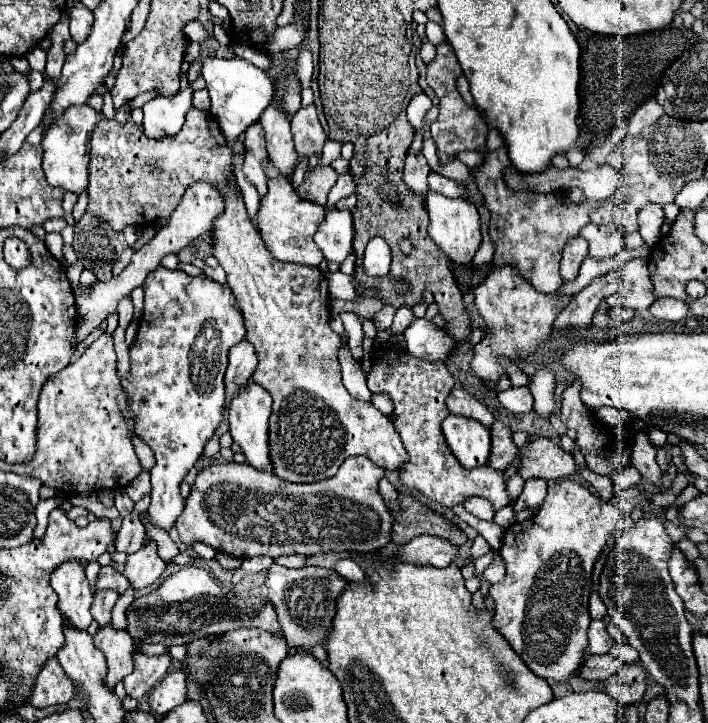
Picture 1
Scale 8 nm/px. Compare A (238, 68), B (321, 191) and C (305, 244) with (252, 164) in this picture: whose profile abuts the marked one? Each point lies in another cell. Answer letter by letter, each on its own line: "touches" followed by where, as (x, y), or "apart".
A: touches (249, 126)
B: apart
C: touches (267, 189)

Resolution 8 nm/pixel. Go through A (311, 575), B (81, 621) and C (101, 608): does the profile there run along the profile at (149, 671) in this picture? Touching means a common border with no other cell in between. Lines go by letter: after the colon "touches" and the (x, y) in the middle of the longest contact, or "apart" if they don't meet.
A: apart
B: apart
C: apart

